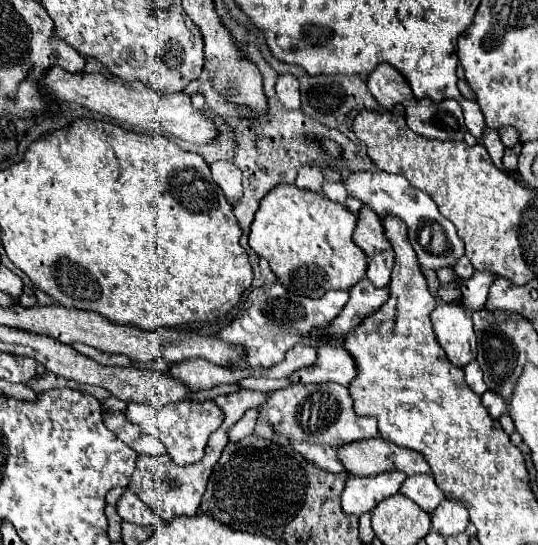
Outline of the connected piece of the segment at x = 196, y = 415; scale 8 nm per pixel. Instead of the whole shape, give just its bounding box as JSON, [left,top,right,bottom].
[140,384,240,466]

